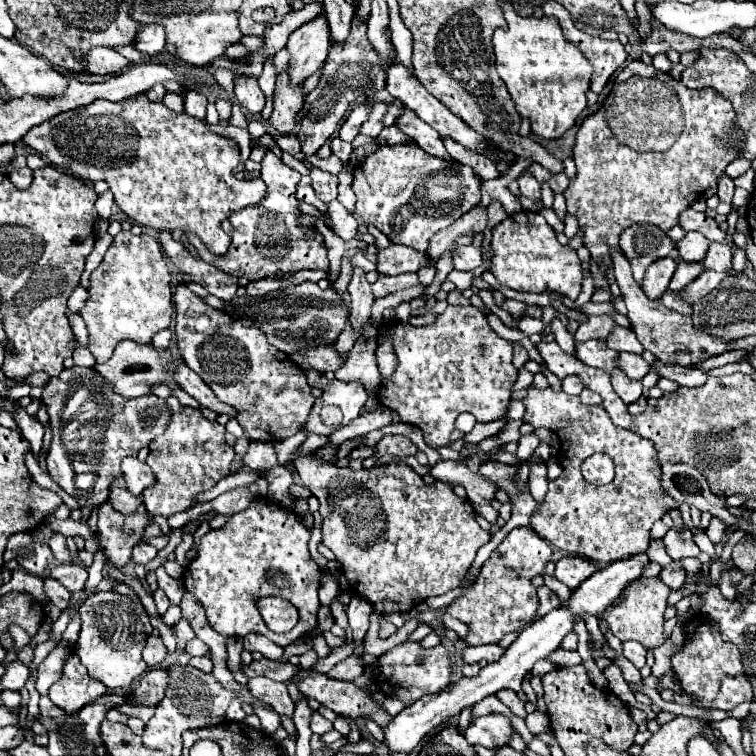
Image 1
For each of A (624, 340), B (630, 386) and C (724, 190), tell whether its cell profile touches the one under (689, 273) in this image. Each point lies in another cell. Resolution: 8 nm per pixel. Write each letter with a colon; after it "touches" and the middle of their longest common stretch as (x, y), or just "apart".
A: apart
B: apart
C: apart

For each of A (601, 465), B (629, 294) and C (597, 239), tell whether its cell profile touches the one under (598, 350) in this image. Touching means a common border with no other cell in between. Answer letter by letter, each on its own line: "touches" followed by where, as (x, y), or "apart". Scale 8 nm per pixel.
A: apart
B: apart
C: apart

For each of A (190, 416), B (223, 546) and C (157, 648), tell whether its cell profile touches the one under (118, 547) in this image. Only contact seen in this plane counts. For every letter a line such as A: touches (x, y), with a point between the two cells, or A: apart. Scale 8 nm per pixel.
A: touches (145, 506)
B: apart
C: apart

